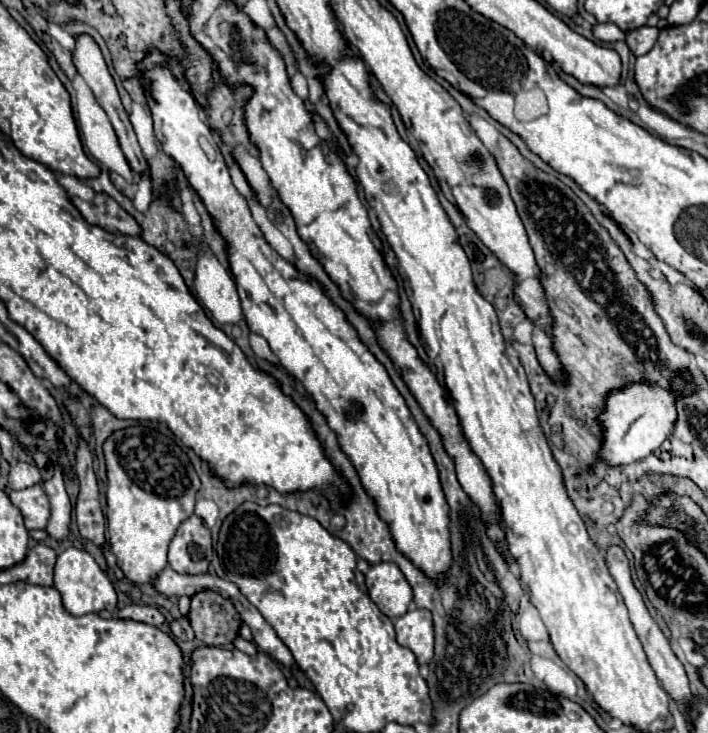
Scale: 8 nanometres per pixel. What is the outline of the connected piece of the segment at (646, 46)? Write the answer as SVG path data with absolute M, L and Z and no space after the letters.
M642 26L626 34L626 44L634 56L642 56L648 50L652 50L652 46L656 44L656 38L658 38L658 28Z

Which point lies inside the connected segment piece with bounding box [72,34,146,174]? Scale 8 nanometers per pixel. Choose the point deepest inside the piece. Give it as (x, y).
(87, 56)

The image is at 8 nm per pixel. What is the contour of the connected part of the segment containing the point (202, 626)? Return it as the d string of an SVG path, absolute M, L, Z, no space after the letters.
M204 590L192 598L190 624L206 646L228 646L238 636L240 614L234 604L216 592Z

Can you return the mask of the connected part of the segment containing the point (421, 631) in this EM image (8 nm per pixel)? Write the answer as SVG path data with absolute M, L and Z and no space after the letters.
M410 610L404 616L394 620L396 628L396 640L410 648L418 664L428 664L434 656L434 626L432 626L432 614L428 610Z

